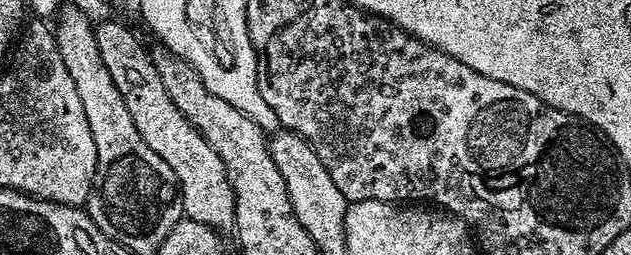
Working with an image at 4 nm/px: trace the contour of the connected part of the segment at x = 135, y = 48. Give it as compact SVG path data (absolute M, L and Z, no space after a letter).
M107 19L96 26L95 36L101 53L101 61L105 61L105 69L109 69L109 77L113 77L113 85L117 85L117 93L125 97L125 106L133 117L133 125L137 125L137 133L145 137L145 145L173 169L179 182L179 196L183 199L184 216L193 221L201 221L201 225L209 225L220 233L229 232L235 226L235 194L229 183L227 170L221 157L211 148L209 141L188 121L173 105L173 97L165 93L165 85L161 85L161 77L153 65L148 48L123 23L115 19Z

